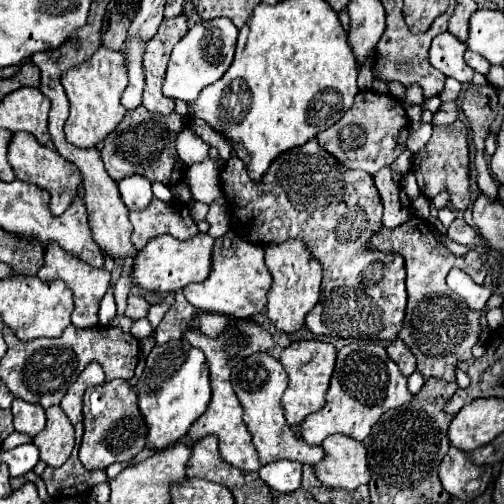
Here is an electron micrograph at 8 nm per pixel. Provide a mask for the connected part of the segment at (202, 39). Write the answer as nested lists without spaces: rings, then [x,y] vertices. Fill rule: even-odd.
[[[228,18],[198,20],[186,32],[186,36],[174,46],[174,50],[170,54],[166,78],[162,84],[162,94],[172,100],[184,100],[188,104],[194,102],[198,98],[200,90],[214,84],[216,80],[220,80],[222,74],[232,64],[236,38],[238,38],[238,28]]]

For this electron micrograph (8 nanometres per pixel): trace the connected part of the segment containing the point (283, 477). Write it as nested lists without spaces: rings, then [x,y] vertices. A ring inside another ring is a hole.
[[[278,460],[278,462],[270,462],[262,466],[258,474],[272,490],[286,494],[300,488],[302,464],[292,462],[292,460]]]

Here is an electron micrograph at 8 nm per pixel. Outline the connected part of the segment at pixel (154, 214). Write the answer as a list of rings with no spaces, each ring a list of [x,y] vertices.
[[[158,198],[144,212],[132,212],[130,222],[134,226],[134,246],[144,248],[148,240],[169,234],[179,240],[187,240],[198,234],[196,222],[190,216],[188,204],[180,200],[162,202]]]

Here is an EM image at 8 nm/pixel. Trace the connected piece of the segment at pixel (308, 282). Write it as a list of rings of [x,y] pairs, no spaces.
[[[286,240],[282,244],[268,244],[266,250],[266,264],[274,278],[270,292],[268,292],[268,316],[276,328],[284,332],[296,332],[304,326],[304,316],[310,308],[316,306],[320,296],[320,282],[322,282],[322,266],[312,256],[308,246],[302,240]]]

